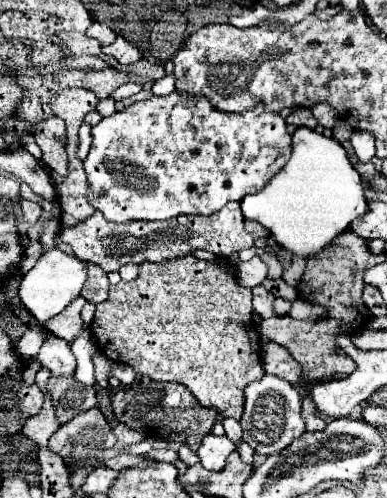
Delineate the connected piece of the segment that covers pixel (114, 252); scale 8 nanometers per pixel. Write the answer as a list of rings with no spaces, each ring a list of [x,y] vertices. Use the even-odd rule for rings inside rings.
[[[228,202],[222,210],[210,216],[174,216],[170,220],[160,222],[126,222],[116,224],[108,222],[102,212],[94,212],[88,220],[62,230],[62,242],[68,244],[74,254],[84,262],[100,264],[106,272],[120,270],[124,264],[142,264],[142,262],[168,262],[180,256],[186,256],[188,250],[208,250],[216,256],[228,256],[230,252],[238,252],[250,248],[256,238],[268,236],[258,222],[250,222],[244,218],[240,210],[240,202]]]

